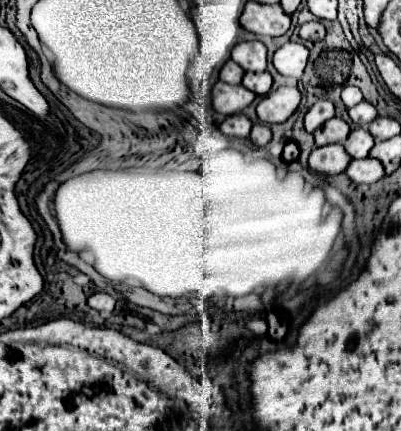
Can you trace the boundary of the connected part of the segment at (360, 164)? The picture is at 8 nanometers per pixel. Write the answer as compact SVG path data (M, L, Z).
M365 157L365 159L353 159L345 171L349 179L357 185L371 185L385 177L385 169L377 159Z

